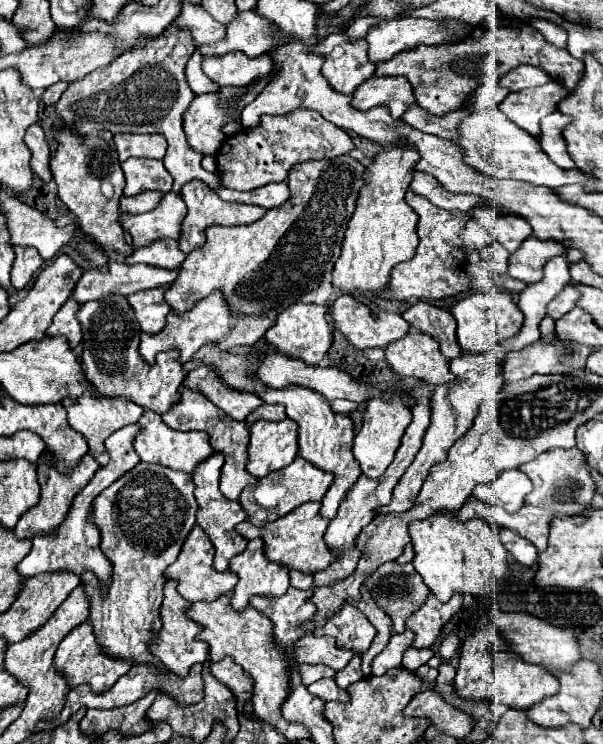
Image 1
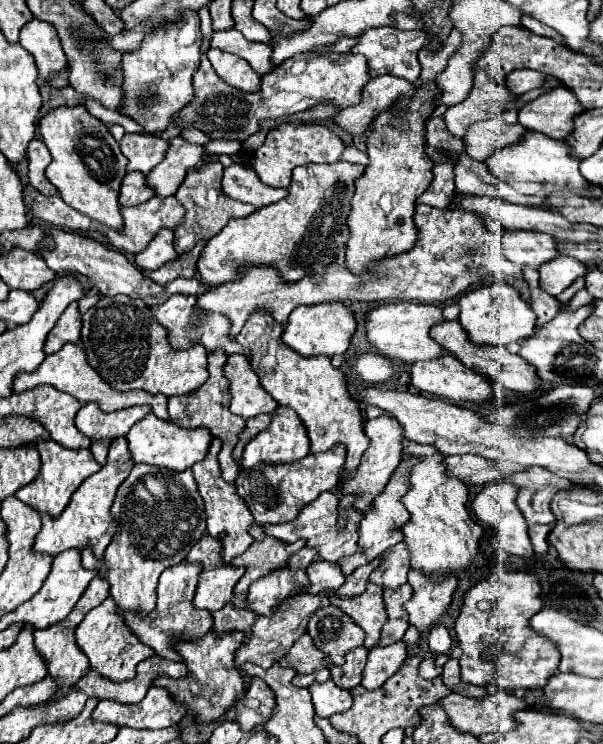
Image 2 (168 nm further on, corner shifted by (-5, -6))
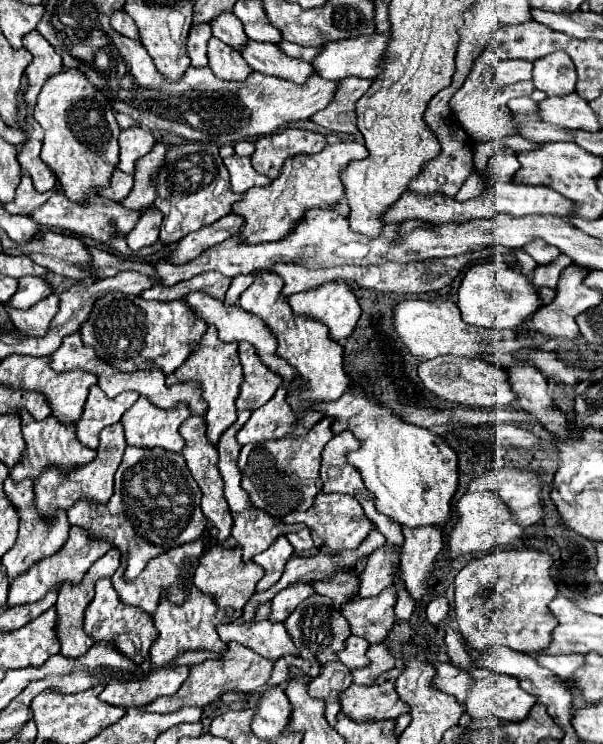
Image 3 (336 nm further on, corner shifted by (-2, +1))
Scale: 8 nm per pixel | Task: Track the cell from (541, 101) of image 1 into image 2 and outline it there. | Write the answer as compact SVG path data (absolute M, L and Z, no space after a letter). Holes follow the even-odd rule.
M556 87L542 93L538 99L528 101L518 111L518 123L526 129L540 131L550 139L566 139L572 131L574 115L582 113L578 99L566 87Z

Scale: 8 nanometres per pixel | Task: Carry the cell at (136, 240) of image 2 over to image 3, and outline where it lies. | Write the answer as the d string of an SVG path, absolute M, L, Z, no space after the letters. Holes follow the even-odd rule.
M57 190L53 192L53 196L37 210L33 210L29 216L39 224L39 226L45 226L45 228L57 228L57 230L67 230L67 232L73 232L73 234L79 234L79 236L89 236L97 242L107 242L113 232L121 232L121 234L127 234L137 218L139 218L141 210L137 212L129 212L125 210L119 202L113 202L109 198L103 198L103 196L89 196L89 204L73 204L65 192Z

